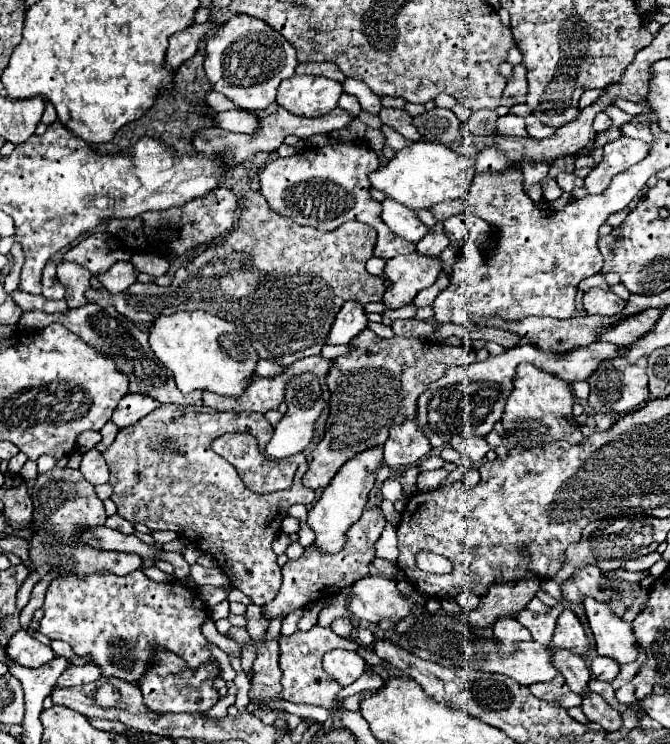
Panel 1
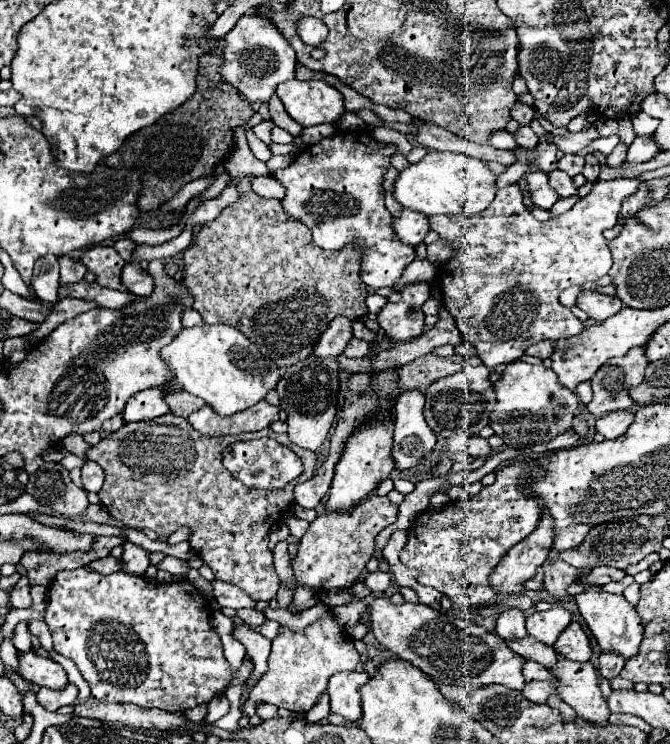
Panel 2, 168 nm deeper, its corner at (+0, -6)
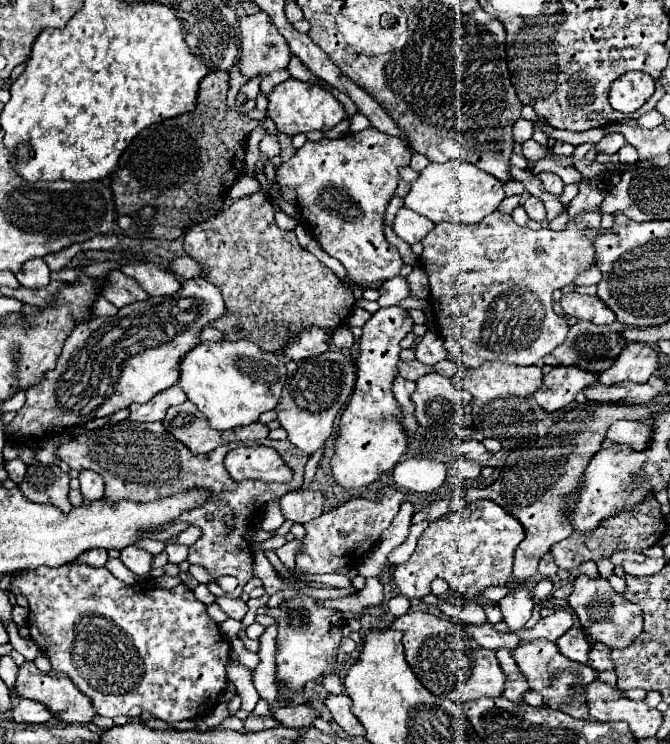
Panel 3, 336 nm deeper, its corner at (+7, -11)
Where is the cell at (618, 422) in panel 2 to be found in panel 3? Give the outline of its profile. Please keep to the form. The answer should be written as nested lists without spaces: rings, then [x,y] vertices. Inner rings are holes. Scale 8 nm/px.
[[[620,419],[620,421],[612,423],[612,427],[606,433],[606,439],[614,441],[614,443],[626,443],[626,445],[634,445],[636,449],[642,449],[650,441],[650,425]]]

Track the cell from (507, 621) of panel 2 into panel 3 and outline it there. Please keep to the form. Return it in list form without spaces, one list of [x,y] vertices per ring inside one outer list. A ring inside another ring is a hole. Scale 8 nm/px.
[[[518,587],[514,593],[500,599],[498,605],[500,605],[504,623],[508,625],[510,633],[522,629],[526,625],[526,621],[530,619],[532,609],[534,609],[532,595],[528,595],[528,589],[522,589],[522,587]]]

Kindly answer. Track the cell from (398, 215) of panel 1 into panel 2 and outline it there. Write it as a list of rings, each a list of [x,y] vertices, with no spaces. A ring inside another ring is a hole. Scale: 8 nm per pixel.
[[[403,208],[401,216],[393,220],[393,228],[395,228],[395,234],[403,242],[417,246],[423,242],[425,234],[429,232],[429,220],[423,212],[413,212],[413,210]]]

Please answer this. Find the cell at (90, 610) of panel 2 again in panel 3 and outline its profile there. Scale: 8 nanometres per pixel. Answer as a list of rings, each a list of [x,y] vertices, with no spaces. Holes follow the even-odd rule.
[[[62,565],[18,573],[10,591],[28,599],[30,635],[50,659],[52,669],[66,673],[72,683],[92,699],[92,707],[98,715],[116,719],[128,715],[132,709],[140,709],[142,713],[150,713],[152,717],[170,723],[194,719],[218,701],[228,683],[226,663],[230,643],[208,617],[206,605],[200,603],[184,583],[174,589],[162,589],[154,583],[126,585],[106,567]]]

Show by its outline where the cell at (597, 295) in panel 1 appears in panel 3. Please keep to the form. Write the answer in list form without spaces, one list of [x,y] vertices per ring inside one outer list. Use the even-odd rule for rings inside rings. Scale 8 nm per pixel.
[[[568,293],[560,301],[564,313],[576,317],[576,319],[586,319],[596,325],[612,325],[616,321],[614,311],[600,299],[600,297],[590,297],[590,295],[580,295],[580,293]]]

